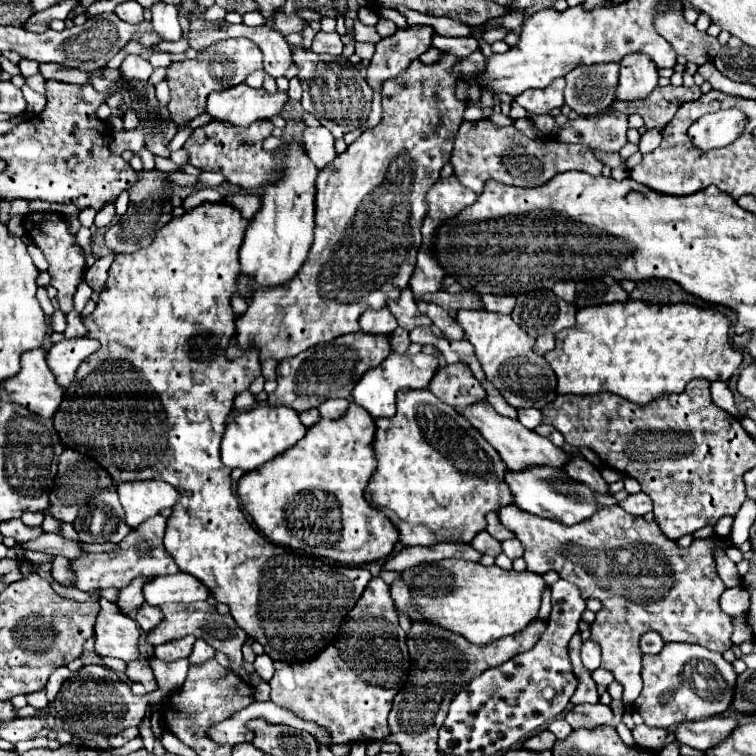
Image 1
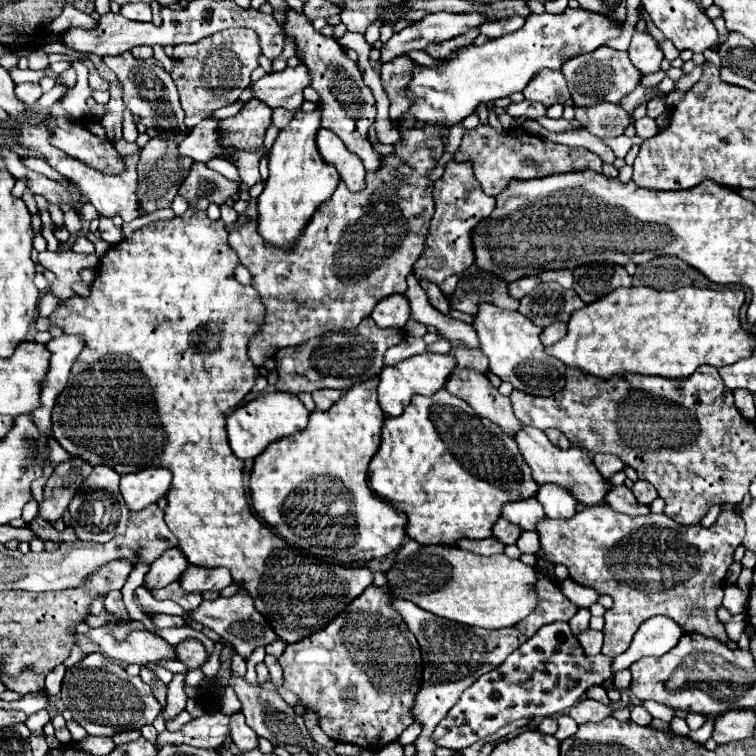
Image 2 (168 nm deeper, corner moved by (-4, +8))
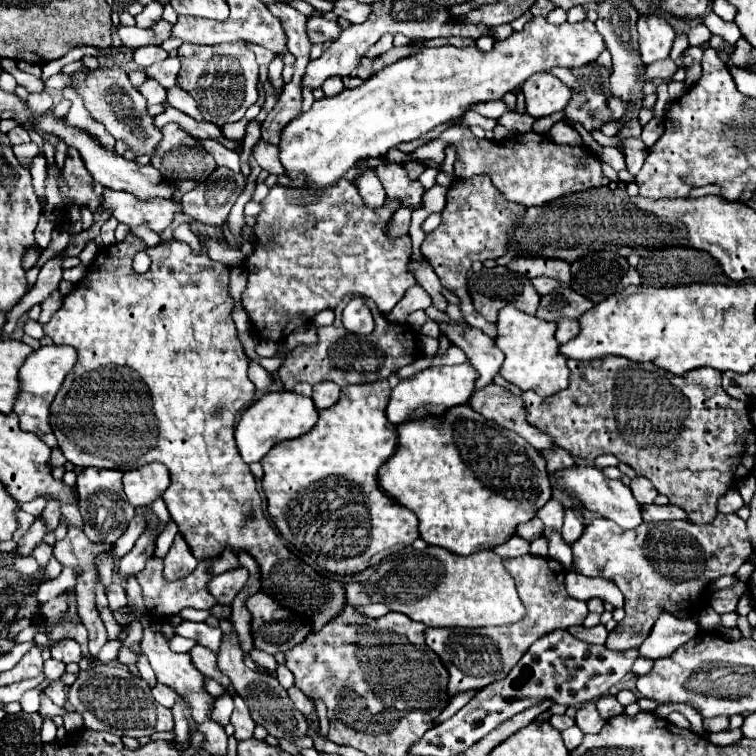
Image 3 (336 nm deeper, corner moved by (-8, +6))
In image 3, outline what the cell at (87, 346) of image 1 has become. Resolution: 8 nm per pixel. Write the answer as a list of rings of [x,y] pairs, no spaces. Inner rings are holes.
[[[51,344],[51,346],[43,346],[39,350],[35,350],[27,360],[25,364],[21,366],[21,372],[19,372],[19,382],[21,382],[21,394],[15,402],[15,414],[19,416],[21,420],[21,428],[25,432],[33,432],[37,434],[49,448],[55,448],[57,446],[57,440],[55,440],[55,434],[51,430],[51,424],[49,424],[49,406],[55,398],[55,394],[59,392],[59,388],[63,386],[63,380],[65,376],[71,372],[71,368],[75,366],[77,362],[77,352],[75,348],[71,346],[57,346],[57,344]]]

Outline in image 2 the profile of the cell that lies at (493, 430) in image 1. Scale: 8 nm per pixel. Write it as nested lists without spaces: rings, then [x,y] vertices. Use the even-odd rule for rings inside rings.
[[[525,426],[521,432],[517,432],[513,436],[515,436],[517,444],[519,444],[519,450],[521,450],[525,462],[533,470],[535,482],[559,484],[561,488],[571,490],[575,500],[579,500],[579,504],[585,504],[585,506],[595,506],[595,504],[605,500],[607,492],[611,490],[611,484],[609,484],[607,478],[603,478],[597,472],[597,468],[593,464],[593,458],[591,458],[591,454],[587,450],[575,448],[575,446],[571,446],[569,450],[561,450],[561,448],[557,448],[557,446],[553,446],[549,442],[549,438],[545,436],[543,430],[533,428],[533,426]]]

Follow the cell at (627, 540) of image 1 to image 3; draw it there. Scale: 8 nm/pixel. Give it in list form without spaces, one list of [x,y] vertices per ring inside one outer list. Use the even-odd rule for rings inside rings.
[[[717,514],[715,522],[713,522],[711,526],[695,526],[695,524],[685,522],[685,520],[665,520],[665,522],[641,524],[641,526],[637,526],[635,530],[623,530],[623,528],[619,528],[615,522],[611,522],[611,520],[607,520],[607,518],[595,518],[589,526],[585,526],[583,534],[571,544],[571,550],[573,550],[573,568],[575,568],[575,572],[585,574],[585,576],[601,576],[601,578],[607,578],[607,580],[615,582],[617,588],[619,588],[619,590],[623,592],[623,596],[625,596],[625,618],[623,618],[623,622],[619,622],[619,626],[617,626],[615,630],[609,632],[607,642],[605,642],[605,646],[607,646],[609,650],[615,650],[615,652],[625,652],[625,650],[631,650],[631,648],[639,648],[641,642],[647,638],[649,630],[653,628],[653,624],[657,622],[657,618],[659,618],[663,612],[673,614],[673,616],[679,616],[681,612],[689,612],[691,608],[693,608],[693,612],[695,612],[695,602],[697,602],[697,604],[701,602],[701,592],[705,592],[707,584],[713,582],[713,580],[717,580],[719,576],[735,574],[735,572],[739,570],[739,566],[741,566],[741,564],[751,556],[751,552],[753,552],[751,542],[749,542],[749,534],[747,534],[747,524],[745,524],[745,520],[739,518],[737,514]]]

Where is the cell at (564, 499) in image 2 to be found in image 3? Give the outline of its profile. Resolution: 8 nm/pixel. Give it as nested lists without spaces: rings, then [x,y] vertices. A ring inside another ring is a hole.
[[[565,508],[563,512],[565,512],[563,540],[565,540],[567,544],[571,544],[571,542],[575,542],[575,538],[579,538],[579,534],[583,532],[583,524],[581,524],[581,520],[577,518],[577,514],[575,514],[573,508]]]

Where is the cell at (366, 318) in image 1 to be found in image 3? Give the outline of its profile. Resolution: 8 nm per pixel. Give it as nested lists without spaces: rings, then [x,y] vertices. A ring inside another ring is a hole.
[[[411,286],[411,290],[407,290],[407,294],[403,294],[403,298],[397,302],[397,306],[385,316],[389,322],[395,324],[405,324],[407,316],[415,310],[425,310],[431,306],[431,296],[419,286]]]

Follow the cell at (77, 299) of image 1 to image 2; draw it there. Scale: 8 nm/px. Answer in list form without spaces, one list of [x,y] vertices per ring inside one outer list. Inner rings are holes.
[[[45,294],[38,304],[38,315],[40,317],[48,317],[57,308],[61,301],[52,294]]]

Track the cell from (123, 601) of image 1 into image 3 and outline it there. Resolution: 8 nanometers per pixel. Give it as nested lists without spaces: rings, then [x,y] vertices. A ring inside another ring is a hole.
[[[177,534],[173,544],[171,544],[171,550],[167,552],[165,560],[163,560],[165,568],[163,568],[163,578],[173,582],[173,580],[179,580],[179,578],[185,578],[187,574],[191,574],[197,566],[197,560],[193,558],[191,550],[187,550],[187,544],[183,542],[183,536]]]

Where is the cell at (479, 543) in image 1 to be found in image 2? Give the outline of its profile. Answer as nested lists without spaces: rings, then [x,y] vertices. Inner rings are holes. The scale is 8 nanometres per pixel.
[[[503,518],[493,528],[493,536],[503,544],[515,544],[517,538],[521,536],[521,532],[523,530],[517,524],[511,524],[509,520],[503,520]]]

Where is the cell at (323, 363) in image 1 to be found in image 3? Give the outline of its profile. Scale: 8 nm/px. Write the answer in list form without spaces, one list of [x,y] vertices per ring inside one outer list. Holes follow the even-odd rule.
[[[337,308],[335,322],[331,326],[323,326],[317,330],[319,342],[315,346],[297,346],[289,354],[285,364],[279,368],[279,378],[285,390],[293,390],[293,386],[299,382],[309,382],[311,386],[315,386],[319,382],[331,380],[341,388],[349,384],[367,384],[383,380],[391,372],[397,372],[399,368],[411,364],[417,354],[411,328],[387,322],[383,314],[379,314],[379,310],[373,310],[373,318],[375,318],[375,330],[369,336],[357,336],[343,326],[341,310]]]

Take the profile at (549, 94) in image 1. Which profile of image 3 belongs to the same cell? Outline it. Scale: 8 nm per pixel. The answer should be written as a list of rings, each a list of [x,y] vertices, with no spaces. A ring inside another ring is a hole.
[[[549,72],[533,74],[521,90],[525,94],[527,112],[535,118],[561,112],[571,100],[571,90],[567,90],[567,86],[563,86],[563,82]]]

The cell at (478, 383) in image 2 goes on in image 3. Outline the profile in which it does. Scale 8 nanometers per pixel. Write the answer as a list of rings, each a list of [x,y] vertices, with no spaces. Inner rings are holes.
[[[487,384],[481,390],[475,390],[469,398],[469,406],[485,416],[487,420],[493,420],[495,424],[503,426],[505,430],[511,430],[519,434],[523,440],[527,440],[537,450],[545,450],[553,446],[551,436],[535,430],[525,420],[523,400],[515,394],[511,394],[507,388],[497,384]]]

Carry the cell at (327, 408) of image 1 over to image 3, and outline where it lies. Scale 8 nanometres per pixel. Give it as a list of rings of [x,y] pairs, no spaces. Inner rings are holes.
[[[321,382],[319,386],[313,388],[313,402],[317,410],[331,408],[333,404],[337,404],[339,396],[341,396],[341,388],[335,386],[333,382]]]

